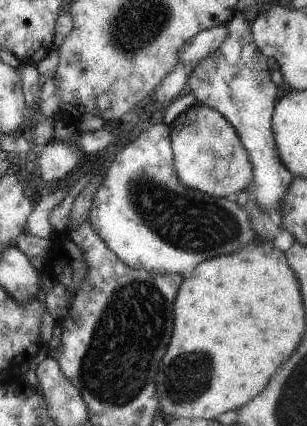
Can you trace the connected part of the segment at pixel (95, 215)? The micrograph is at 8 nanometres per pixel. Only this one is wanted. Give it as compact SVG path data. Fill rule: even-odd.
M156 119L135 138L121 142L120 152L105 168L93 192L87 220L105 247L127 267L184 277L199 262L237 251L257 238L250 228L247 212L234 202L233 197L211 197L180 184L173 171L169 127Z

